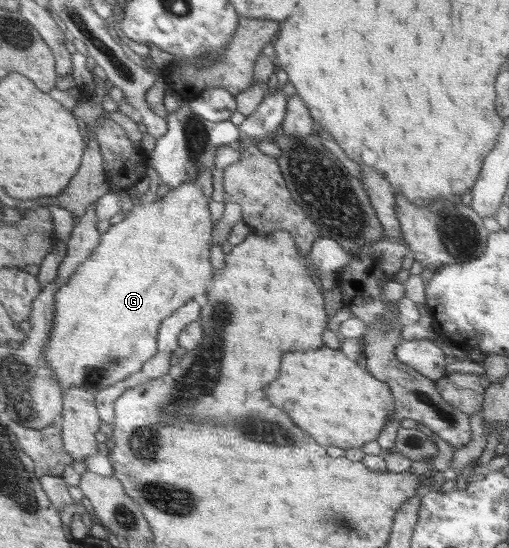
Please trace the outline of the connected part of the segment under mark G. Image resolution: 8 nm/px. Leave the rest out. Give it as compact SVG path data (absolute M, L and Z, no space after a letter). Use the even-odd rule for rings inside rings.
M188 181L158 197L156 202L134 206L121 222L112 224L101 235L101 242L94 251L75 269L68 283L56 292L53 331L43 356L64 393L78 387L96 395L114 383L138 374L157 354L161 323L184 303L204 295L213 279L210 261L212 217L206 199L200 184Z

